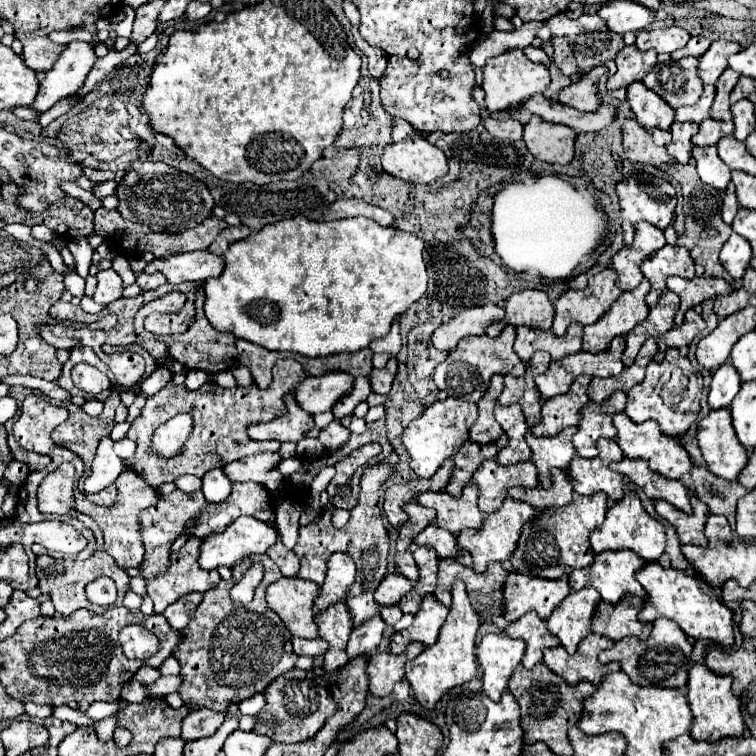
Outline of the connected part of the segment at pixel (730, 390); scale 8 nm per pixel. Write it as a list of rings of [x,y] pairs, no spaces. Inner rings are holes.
[[[731,362],[721,364],[711,380],[711,388],[709,388],[709,406],[713,410],[717,408],[727,408],[731,404],[731,400],[737,396],[741,388],[741,378],[739,372],[733,368]]]

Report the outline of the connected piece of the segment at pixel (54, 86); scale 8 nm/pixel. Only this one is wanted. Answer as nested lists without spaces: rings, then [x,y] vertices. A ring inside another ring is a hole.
[[[69,42],[49,72],[41,76],[41,86],[33,110],[45,112],[63,96],[71,96],[83,88],[97,56],[87,42]]]

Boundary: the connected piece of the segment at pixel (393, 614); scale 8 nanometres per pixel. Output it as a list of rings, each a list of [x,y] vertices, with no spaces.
[[[385,606],[385,608],[381,608],[381,612],[379,612],[381,616],[383,616],[383,620],[387,620],[387,624],[397,624],[399,620],[401,620],[401,616],[403,616],[403,612],[399,610],[399,606]]]

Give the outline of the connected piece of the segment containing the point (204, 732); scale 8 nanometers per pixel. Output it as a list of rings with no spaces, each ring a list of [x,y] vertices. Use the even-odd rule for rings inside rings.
[[[197,708],[183,720],[181,738],[189,742],[213,736],[217,728],[225,722],[225,718],[227,718],[225,712],[209,712],[207,708]]]

